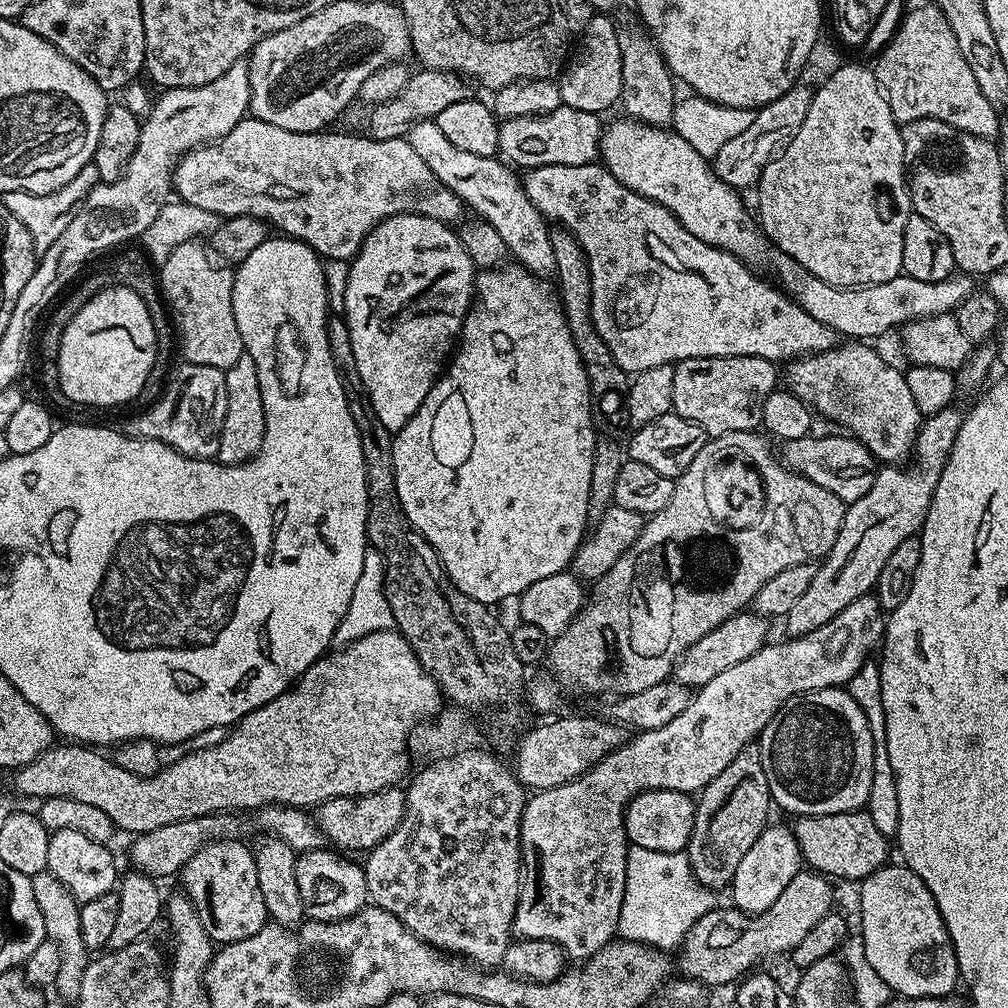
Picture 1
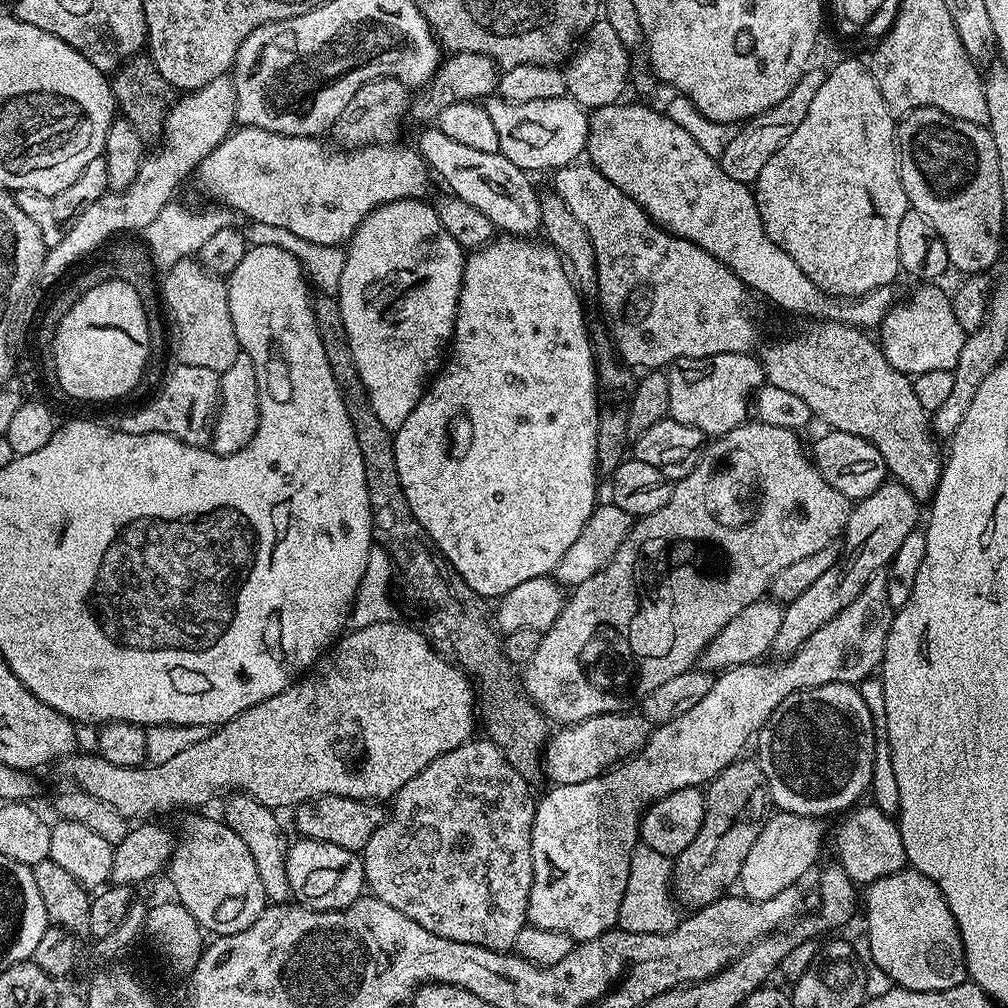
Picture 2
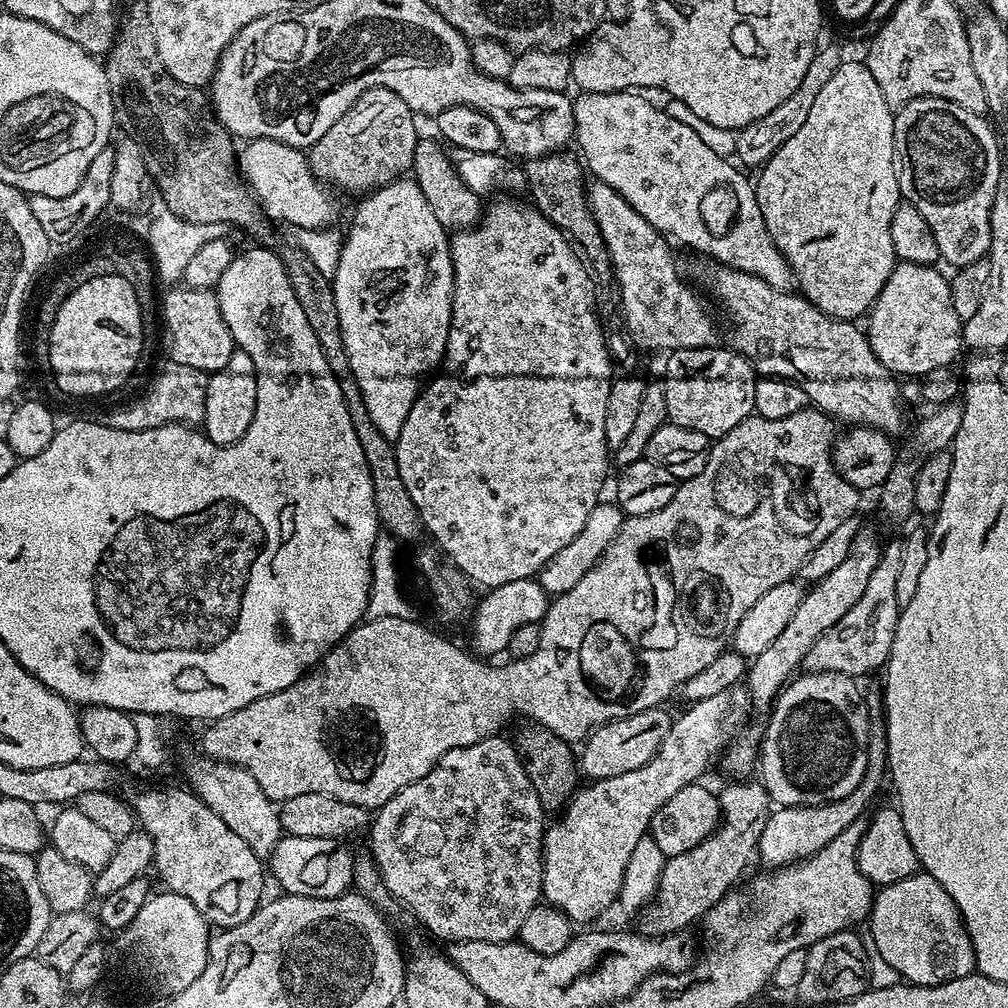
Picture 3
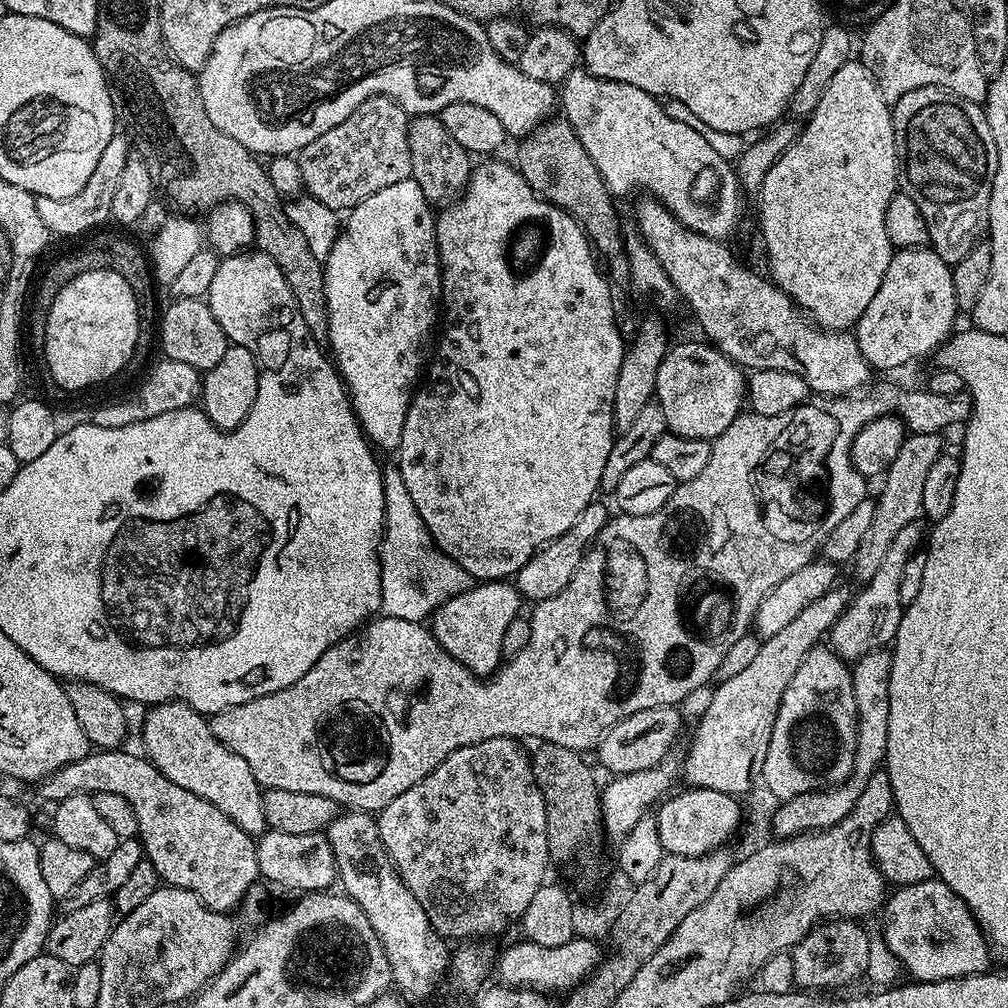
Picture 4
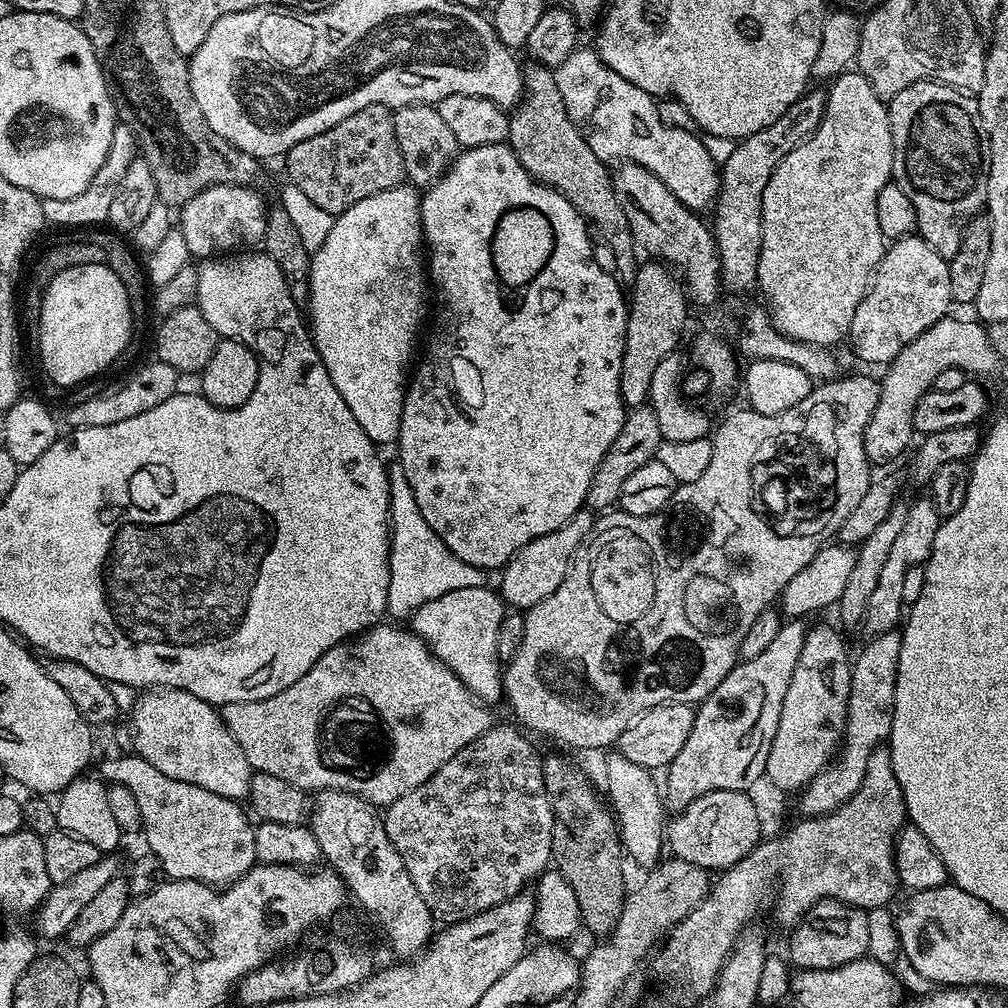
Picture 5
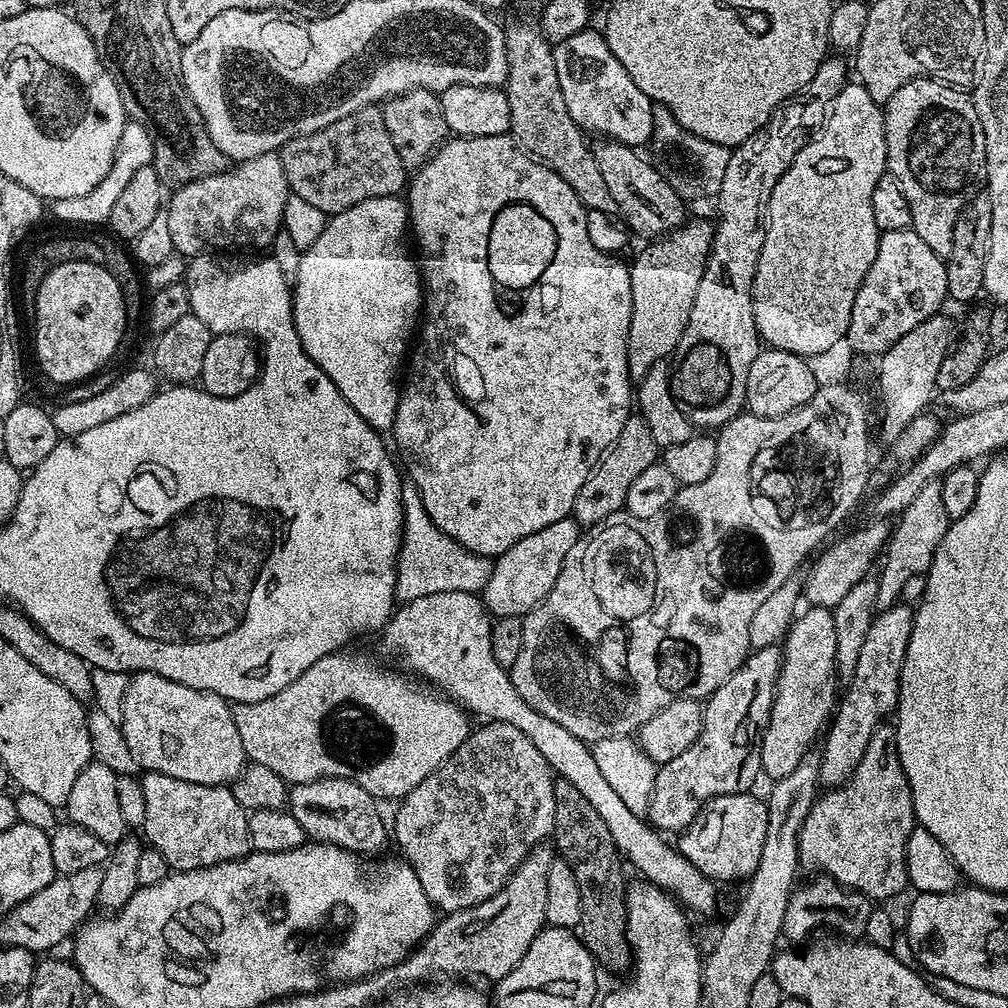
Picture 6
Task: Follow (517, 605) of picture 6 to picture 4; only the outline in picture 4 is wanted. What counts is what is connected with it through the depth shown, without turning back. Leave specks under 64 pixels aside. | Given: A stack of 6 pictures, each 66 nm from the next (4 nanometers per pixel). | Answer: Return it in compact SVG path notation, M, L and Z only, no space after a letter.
M600 503L588 504L586 510L582 510L582 514L578 514L578 522L574 522L574 526L570 530L566 530L566 534L545 544L522 566L522 570L516 573L514 583L525 601L539 602L546 598L554 598L554 594L561 592L570 582L570 578L574 578L576 568L580 565L584 553L588 551L588 547L596 539L596 535L603 530L604 525L610 519L610 511L608 512L607 506Z

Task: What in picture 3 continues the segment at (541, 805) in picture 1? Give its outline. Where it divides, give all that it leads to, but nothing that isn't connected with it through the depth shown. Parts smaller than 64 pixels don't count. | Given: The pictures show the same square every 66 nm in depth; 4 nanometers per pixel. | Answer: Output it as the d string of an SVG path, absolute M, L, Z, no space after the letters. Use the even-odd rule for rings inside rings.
M899 539L883 545L878 566L874 566L874 574L870 574L870 582L866 582L866 591L862 598L850 606L850 611L838 618L818 642L806 654L803 667L809 672L837 672L853 678L861 678L867 672L883 669L888 662L888 655L894 642L894 630L900 617L901 605L894 594L898 583L898 573L902 567L903 543ZM729 690L714 694L714 698L689 703L685 707L688 709L673 719L666 738L662 738L662 746L658 746L646 766L626 770L626 774L614 778L585 783L585 788L583 785L573 792L563 809L564 817L557 824L549 823L544 833L540 891L551 907L577 925L588 926L619 901L626 862L630 862L634 846L645 839L652 816L678 790L697 783L712 759L715 756L717 759L741 731L744 700L735 694Z

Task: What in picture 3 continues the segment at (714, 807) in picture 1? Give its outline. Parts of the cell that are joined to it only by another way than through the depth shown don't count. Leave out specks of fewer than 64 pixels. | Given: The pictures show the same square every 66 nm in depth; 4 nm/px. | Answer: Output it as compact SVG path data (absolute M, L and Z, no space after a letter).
M740 778L735 782L728 782L724 789L719 789L718 799L722 819L720 827L706 837L694 850L686 850L686 854L678 854L665 859L664 869L660 875L660 881L656 887L656 894L652 898L651 904L647 905L639 913L639 931L646 936L671 936L683 933L684 928L688 928L692 923L703 921L704 915L715 906L716 903L729 892L737 887L736 883L740 880L740 875L748 868L748 863L754 860L758 852L760 835L762 830L766 830L766 822L770 815L770 801L768 791L763 784L756 778Z

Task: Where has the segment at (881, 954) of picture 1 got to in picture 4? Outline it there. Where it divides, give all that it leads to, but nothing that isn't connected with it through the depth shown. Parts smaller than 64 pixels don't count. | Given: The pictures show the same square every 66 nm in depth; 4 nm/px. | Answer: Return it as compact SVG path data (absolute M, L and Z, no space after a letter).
M938 878L911 884L905 888L897 887L896 892L887 897L886 903L882 909L884 916L884 925L882 931L884 941L890 950L900 959L903 971L908 972L913 981L921 980L949 980L959 976L977 976L979 972L989 971L988 952L990 953L990 944L986 939L986 933L976 922L975 916L946 882Z

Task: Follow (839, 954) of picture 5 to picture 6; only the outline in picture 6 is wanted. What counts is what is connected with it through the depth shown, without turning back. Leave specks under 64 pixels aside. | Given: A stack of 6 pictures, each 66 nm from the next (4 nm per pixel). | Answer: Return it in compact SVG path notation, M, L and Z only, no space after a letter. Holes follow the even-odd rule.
M823 874L812 878L809 884L802 884L793 891L790 902L786 906L786 918L782 933L785 941L787 939L800 940L799 942L807 941L811 937L808 935L815 928L822 927L823 924L828 927L828 930L835 930L844 938L864 936L866 922L870 922L870 914L874 911L873 901L853 888L846 888L837 880L831 880L829 876ZM832 928L837 928L837 930Z

